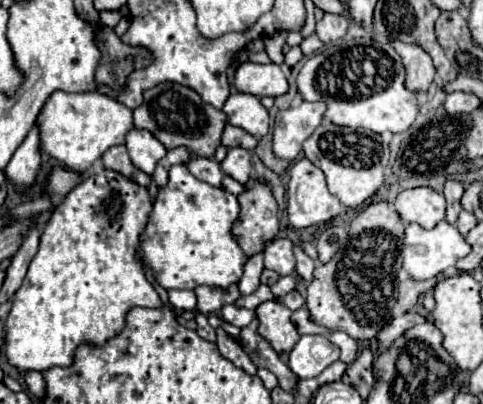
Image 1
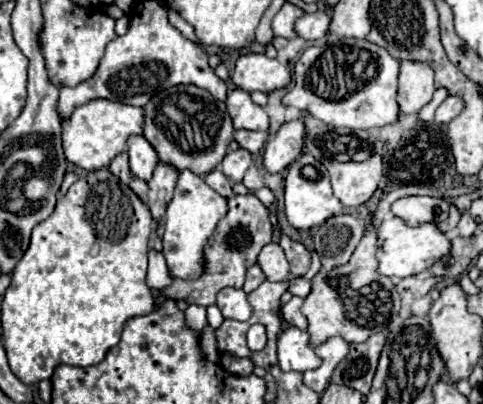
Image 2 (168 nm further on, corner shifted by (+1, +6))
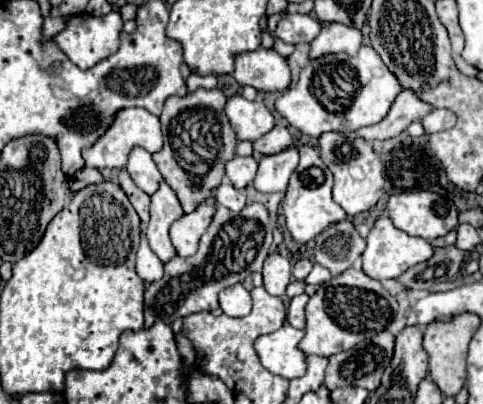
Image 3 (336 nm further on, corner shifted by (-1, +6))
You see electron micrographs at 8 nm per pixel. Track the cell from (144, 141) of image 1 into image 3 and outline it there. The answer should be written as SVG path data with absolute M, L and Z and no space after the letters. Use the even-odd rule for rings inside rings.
M138 147L132 149L130 159L126 163L126 171L130 173L132 181L148 195L154 195L158 191L158 185L162 181L162 175L158 173L158 167L152 161L152 155L146 153L146 149Z

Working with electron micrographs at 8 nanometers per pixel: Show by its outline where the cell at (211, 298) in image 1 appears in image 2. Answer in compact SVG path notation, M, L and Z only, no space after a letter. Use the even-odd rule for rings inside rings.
M234 195L234 197L230 197L228 205L230 205L230 209L228 209L226 217L220 221L220 225L216 227L216 233L210 237L210 241L206 245L204 275L194 281L174 279L174 283L158 295L158 303L162 299L182 299L186 303L196 303L196 305L208 307L208 305L216 303L216 293L220 289L224 289L224 287L242 289L246 269L256 263L256 257L262 251L262 247L272 241L272 223L270 223L270 213L268 213L266 205L254 195Z

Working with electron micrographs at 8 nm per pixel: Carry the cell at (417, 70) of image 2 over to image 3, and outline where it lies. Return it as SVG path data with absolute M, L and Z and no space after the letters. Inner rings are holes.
M402 91L396 97L394 105L390 107L388 115L380 123L370 125L370 127L362 127L362 129L352 131L352 133L346 133L344 137L350 137L350 139L362 137L362 139L370 139L370 141L386 141L386 139L398 137L402 131L408 129L410 123L420 121L430 111L432 111L432 107L426 105L416 93Z

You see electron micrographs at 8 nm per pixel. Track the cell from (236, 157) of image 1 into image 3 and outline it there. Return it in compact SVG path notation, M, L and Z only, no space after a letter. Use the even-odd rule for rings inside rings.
M234 157L226 163L226 177L230 179L230 183L236 189L244 189L252 183L252 179L256 177L256 169L258 169L258 161L254 157Z

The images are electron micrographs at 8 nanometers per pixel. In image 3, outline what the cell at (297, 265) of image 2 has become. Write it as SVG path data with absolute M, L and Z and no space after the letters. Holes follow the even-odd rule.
M300 259L300 261L296 261L296 265L294 265L294 269L292 269L292 275L302 281L302 279L308 277L310 271L312 271L312 263L310 263L308 259Z

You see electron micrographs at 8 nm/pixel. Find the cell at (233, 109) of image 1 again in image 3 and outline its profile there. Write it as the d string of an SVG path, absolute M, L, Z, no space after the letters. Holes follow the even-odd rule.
M234 95L226 103L226 115L230 119L232 131L240 141L256 141L276 125L262 99L248 101L242 95Z

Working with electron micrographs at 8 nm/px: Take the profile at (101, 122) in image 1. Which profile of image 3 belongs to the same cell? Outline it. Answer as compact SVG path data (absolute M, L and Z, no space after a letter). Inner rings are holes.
M122 109L122 113L118 113L118 117L114 119L114 125L94 143L94 147L86 149L84 161L86 167L98 167L98 169L122 169L128 161L128 155L132 151L132 147L144 147L150 153L158 153L162 149L162 133L160 133L160 119L152 113L148 113L146 109Z

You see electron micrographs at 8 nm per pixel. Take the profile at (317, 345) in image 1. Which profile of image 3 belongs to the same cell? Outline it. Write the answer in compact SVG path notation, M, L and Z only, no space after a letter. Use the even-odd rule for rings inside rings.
M284 323L278 331L260 335L254 341L254 349L260 357L260 363L274 375L284 379L296 379L306 373L306 355L298 349L304 331L294 329L290 323Z

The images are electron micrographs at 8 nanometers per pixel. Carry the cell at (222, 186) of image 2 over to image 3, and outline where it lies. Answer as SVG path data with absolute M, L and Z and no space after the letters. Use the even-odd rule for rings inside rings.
M224 181L224 183L214 191L214 197L216 197L216 201L218 201L220 205L224 205L226 209L230 209L230 211L234 211L234 213L242 211L242 207L246 205L246 197L244 197L238 189L234 189L228 181Z

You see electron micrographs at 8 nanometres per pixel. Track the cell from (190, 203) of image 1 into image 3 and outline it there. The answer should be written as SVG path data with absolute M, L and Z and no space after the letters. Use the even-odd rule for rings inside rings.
M214 197L206 199L194 213L182 215L182 219L174 223L174 229L170 229L170 235L180 257L188 257L196 253L198 241L206 231L206 227L210 225L212 215L214 215Z

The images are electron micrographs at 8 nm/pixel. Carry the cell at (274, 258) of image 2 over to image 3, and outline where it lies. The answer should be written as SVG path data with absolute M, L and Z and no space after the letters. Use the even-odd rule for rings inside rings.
M280 253L268 255L268 259L264 261L264 289L274 295L274 297L284 297L286 295L286 287L292 279L292 265L286 257L282 257Z

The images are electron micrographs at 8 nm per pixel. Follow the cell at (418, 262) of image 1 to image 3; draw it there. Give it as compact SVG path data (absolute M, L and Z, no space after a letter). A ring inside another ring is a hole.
M378 217L378 221L374 223L374 227L370 229L370 233L366 237L366 249L362 253L362 269L368 277L378 279L378 281L396 279L398 275L402 275L406 269L414 267L416 263L428 261L432 257L432 253L434 253L434 249L426 239L406 235L404 231L396 229L388 217Z

